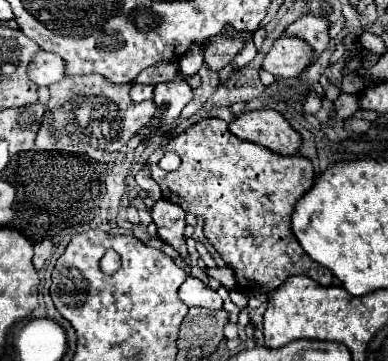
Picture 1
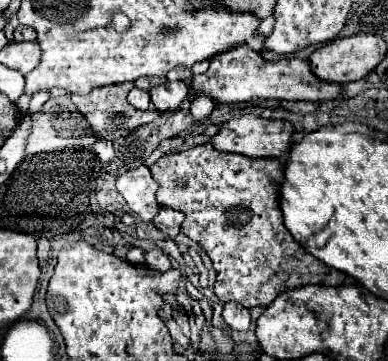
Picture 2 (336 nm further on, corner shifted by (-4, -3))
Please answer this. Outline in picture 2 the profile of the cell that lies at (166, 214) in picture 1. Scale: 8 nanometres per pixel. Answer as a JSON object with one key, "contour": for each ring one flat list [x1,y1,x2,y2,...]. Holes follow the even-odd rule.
{"contour":[[161,208,159,214,155,216,153,224,167,236,167,238,175,238,181,232,181,224,183,224,183,214,179,210,173,208]]}

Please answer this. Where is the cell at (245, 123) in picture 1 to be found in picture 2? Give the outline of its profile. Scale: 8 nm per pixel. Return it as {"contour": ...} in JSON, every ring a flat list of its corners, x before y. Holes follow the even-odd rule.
{"contour":[[245,114,225,122,219,134,211,138,211,144,221,152,235,152,251,158,279,158,283,152,291,148,293,132,295,128,287,120,273,120,273,118,259,118,255,114]]}

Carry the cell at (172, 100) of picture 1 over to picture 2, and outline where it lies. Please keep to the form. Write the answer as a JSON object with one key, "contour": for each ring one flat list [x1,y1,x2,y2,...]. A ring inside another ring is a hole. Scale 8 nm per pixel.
{"contour":[[165,82,161,86,155,86,149,90,151,102,157,110,177,110,179,104,185,100,189,88,185,82]]}

